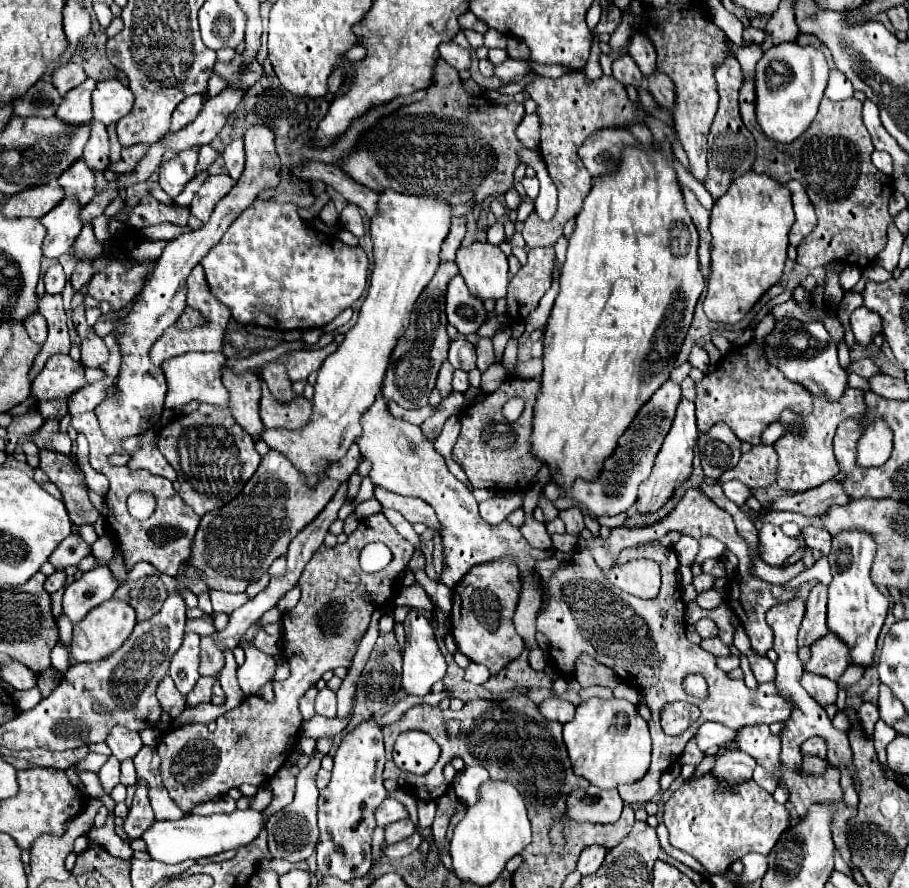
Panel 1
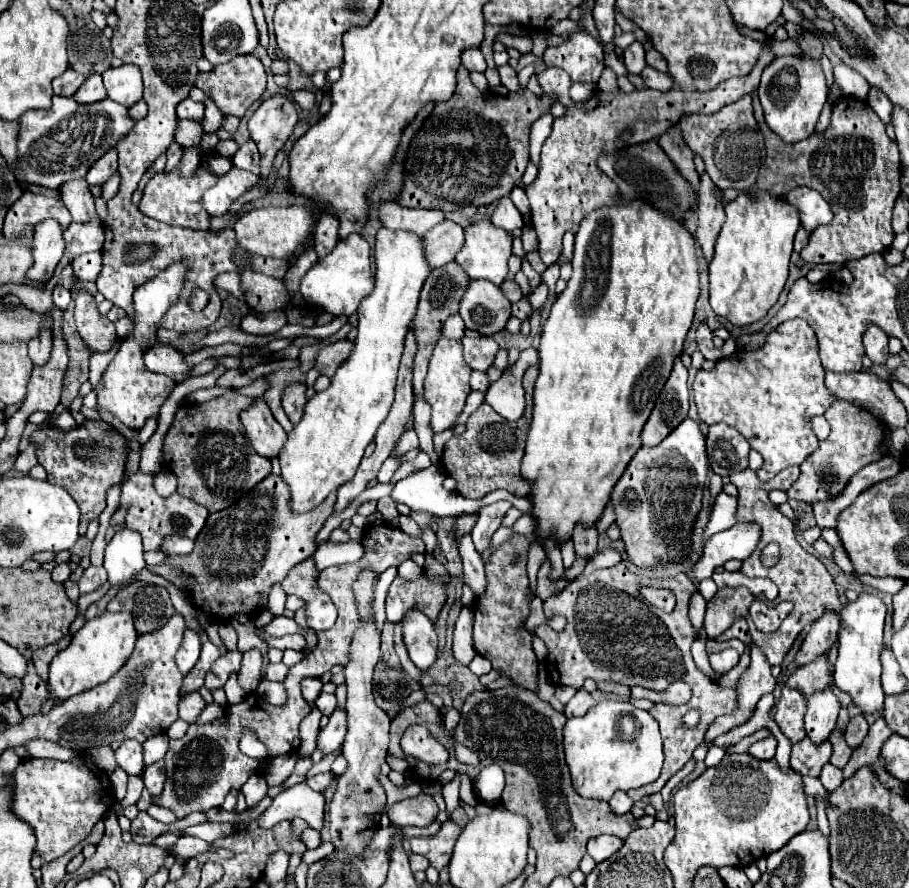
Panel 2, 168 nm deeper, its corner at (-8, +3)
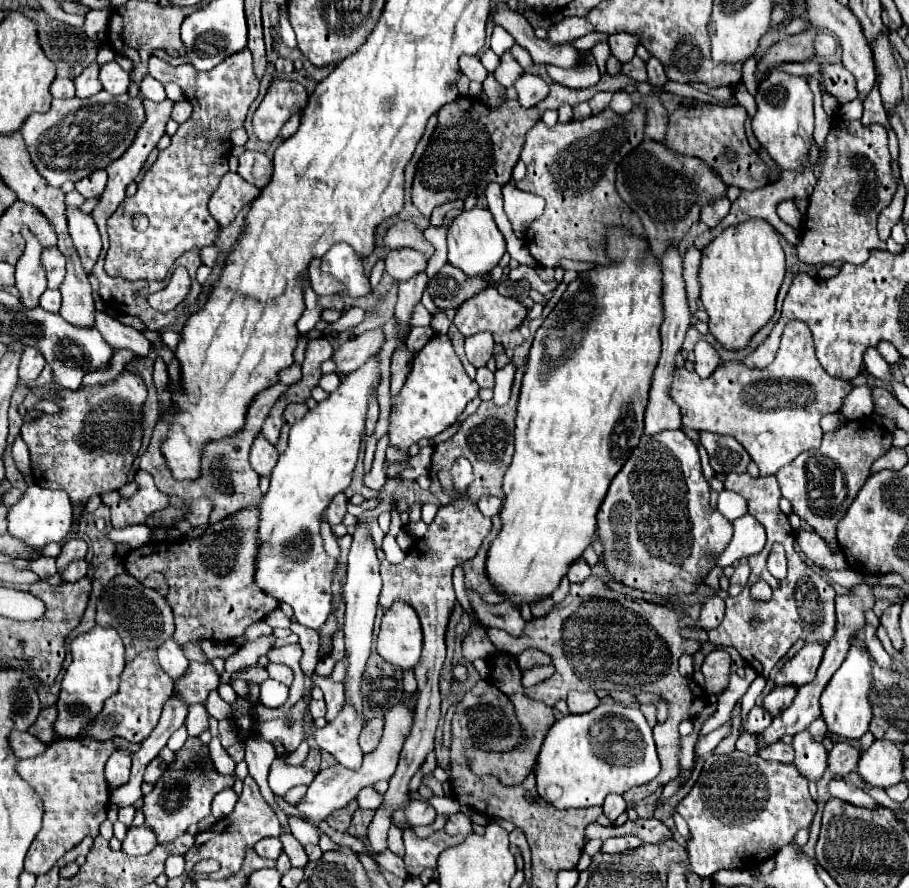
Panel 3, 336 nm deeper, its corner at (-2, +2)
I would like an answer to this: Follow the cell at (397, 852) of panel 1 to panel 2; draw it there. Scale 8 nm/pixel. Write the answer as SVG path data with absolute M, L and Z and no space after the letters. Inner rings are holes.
M445 821L439 829L439 833L431 837L413 837L409 839L411 851L425 855L433 867L443 869L453 853L453 845L461 833L461 827L457 827L453 821Z

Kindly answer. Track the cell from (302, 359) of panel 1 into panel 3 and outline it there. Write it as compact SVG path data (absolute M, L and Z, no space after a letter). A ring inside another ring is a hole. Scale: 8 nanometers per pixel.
M381 328L367 330L347 342L343 342L337 352L333 354L333 360L337 362L337 374L347 374L357 370L357 366L363 366L369 358L377 356L385 342L385 332Z

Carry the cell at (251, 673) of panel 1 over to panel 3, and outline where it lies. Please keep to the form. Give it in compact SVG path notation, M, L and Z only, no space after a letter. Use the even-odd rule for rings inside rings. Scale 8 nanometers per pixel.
M269 664L267 666L267 672L269 672L269 678L277 680L277 682L283 682L285 686L291 686L293 682L293 672L289 666L283 666L283 664Z

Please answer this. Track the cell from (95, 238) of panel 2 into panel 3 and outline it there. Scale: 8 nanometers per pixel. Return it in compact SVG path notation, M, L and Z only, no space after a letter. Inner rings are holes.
M49 248L41 254L41 262L43 268L47 270L47 286L49 288L59 288L65 276L65 258L61 258L61 254L57 254L57 248Z

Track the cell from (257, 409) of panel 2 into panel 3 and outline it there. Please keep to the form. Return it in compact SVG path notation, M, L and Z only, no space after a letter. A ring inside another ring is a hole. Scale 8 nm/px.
M259 434L251 446L251 454L249 454L249 462L253 466L253 470L259 476L269 476L273 466L277 464L279 454L275 450L275 446L271 446L269 442L265 442L265 436Z

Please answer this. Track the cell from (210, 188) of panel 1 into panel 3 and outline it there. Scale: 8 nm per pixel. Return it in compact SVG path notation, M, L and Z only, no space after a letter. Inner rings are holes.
M225 174L217 192L209 200L209 212L219 222L219 226L227 226L241 212L243 206L251 204L259 196L259 188L245 182L239 174Z

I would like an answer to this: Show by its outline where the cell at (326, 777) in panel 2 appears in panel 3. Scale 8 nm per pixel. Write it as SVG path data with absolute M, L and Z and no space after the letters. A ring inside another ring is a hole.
M305 785L296 786L294 788L292 788L291 790L289 790L284 795L283 798L285 799L285 801L287 803L289 803L292 806L295 806L296 804L298 804L301 801L301 799L306 794L307 788L308 787Z

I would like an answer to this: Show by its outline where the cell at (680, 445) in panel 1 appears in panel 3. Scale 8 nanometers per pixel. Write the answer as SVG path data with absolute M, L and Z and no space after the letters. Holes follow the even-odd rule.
M665 430L661 434L655 434L655 436L647 436L643 434L641 436L641 442L637 444L637 448L631 452L629 460L625 462L625 466L619 470L619 474L613 478L611 486L609 486L609 492L597 512L597 536L599 540L603 542L603 558L601 562L605 564L607 572L621 584L625 586L631 586L631 588L637 588L641 592L651 592L651 594L657 594L661 598L665 598L667 602L671 602L669 598L671 596L681 596L681 594L691 594L699 584L703 584L703 580L707 578L707 574L711 572L713 564L715 564L715 558L725 550L725 546L731 542L733 538L733 524L723 516L719 514L715 508L711 508L709 504L709 482L705 480L703 476L703 470L701 470L701 462L699 462L699 452L697 452L697 446L695 442L683 432L683 430Z

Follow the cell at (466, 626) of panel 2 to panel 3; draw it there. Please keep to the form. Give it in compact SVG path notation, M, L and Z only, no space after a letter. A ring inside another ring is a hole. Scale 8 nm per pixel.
M471 628L471 632L465 636L463 642L463 656L473 662L477 658L487 660L493 654L497 654L499 650L491 644L491 640L487 638L487 632L483 632L483 628Z

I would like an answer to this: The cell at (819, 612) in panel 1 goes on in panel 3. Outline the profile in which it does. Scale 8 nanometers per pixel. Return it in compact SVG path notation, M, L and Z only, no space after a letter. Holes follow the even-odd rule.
M819 642L815 644L805 644L801 648L801 652L797 652L793 656L793 660L787 660L783 664L783 668L779 670L779 674L775 676L775 686L803 686L809 684L815 678L815 672L819 668L821 656L823 656L825 646L821 646Z

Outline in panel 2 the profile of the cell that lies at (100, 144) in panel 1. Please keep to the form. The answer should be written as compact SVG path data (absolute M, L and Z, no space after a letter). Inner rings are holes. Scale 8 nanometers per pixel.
M109 149L101 159L97 159L89 173L87 173L87 181L91 185L103 185L109 175L113 175L117 171L117 149Z

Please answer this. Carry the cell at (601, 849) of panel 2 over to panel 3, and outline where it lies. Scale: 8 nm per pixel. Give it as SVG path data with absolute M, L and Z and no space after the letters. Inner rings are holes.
M621 836L621 838L609 838L603 842L603 848L601 852L609 852L609 854L619 854L619 852L627 852L627 850L633 850L633 848L639 848L643 844L641 838L637 836Z

